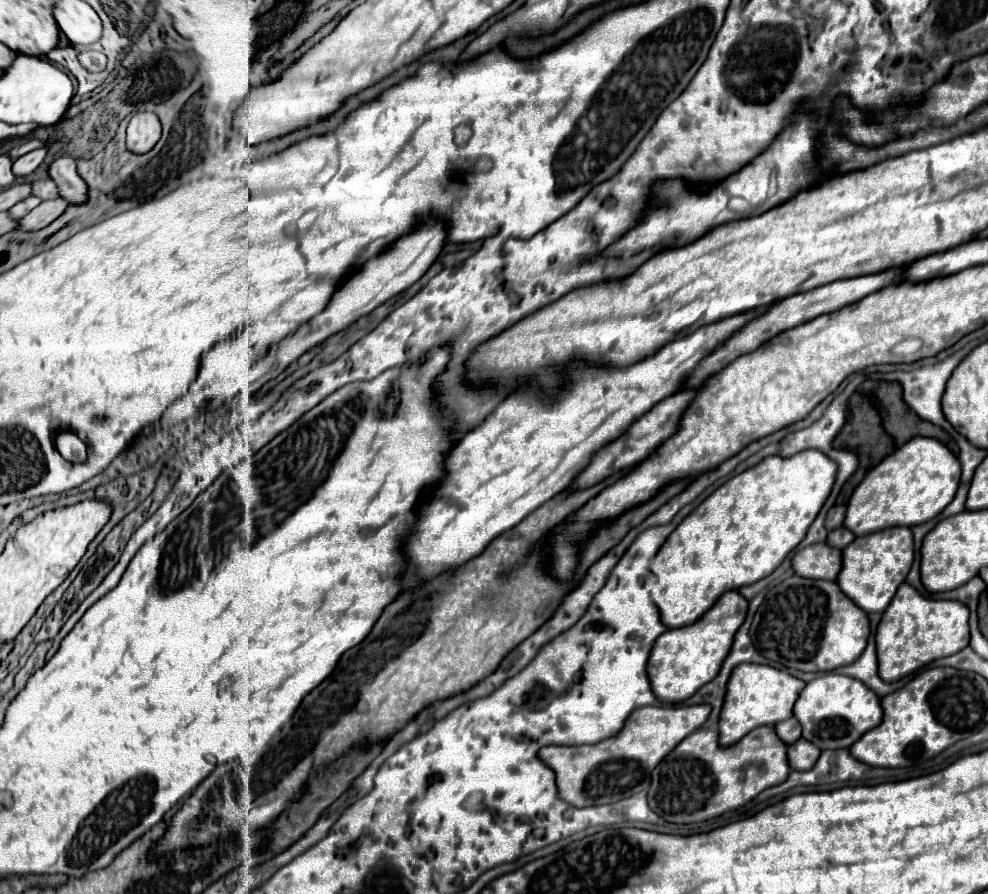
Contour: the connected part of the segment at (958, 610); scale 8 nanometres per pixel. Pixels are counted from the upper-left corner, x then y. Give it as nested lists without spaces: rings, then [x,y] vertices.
[[[900,584],[890,608],[884,612],[876,632],[878,672],[884,682],[900,680],[926,664],[952,656],[970,644],[968,606],[958,600],[932,600],[918,594],[910,584]]]

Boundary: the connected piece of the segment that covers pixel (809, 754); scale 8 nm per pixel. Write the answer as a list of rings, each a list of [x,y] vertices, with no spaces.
[[[804,738],[790,744],[788,748],[788,762],[792,770],[810,770],[816,764],[818,756],[820,756],[820,748],[816,748]]]

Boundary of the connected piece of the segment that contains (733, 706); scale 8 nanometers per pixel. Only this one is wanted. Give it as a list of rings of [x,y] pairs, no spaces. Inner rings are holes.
[[[740,664],[732,670],[728,692],[720,714],[720,744],[728,746],[742,740],[756,726],[774,726],[792,716],[792,706],[800,696],[804,682],[784,670],[766,664]]]

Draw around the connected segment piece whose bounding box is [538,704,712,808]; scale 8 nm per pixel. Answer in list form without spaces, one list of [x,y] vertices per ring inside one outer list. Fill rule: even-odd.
[[[696,704],[696,706],[644,706],[632,712],[626,720],[624,728],[608,740],[592,746],[544,746],[538,756],[548,764],[548,768],[556,774],[556,786],[560,798],[572,806],[598,806],[598,804],[612,804],[624,800],[632,794],[644,792],[650,788],[650,774],[652,770],[694,730],[698,730],[710,716],[710,704]]]

